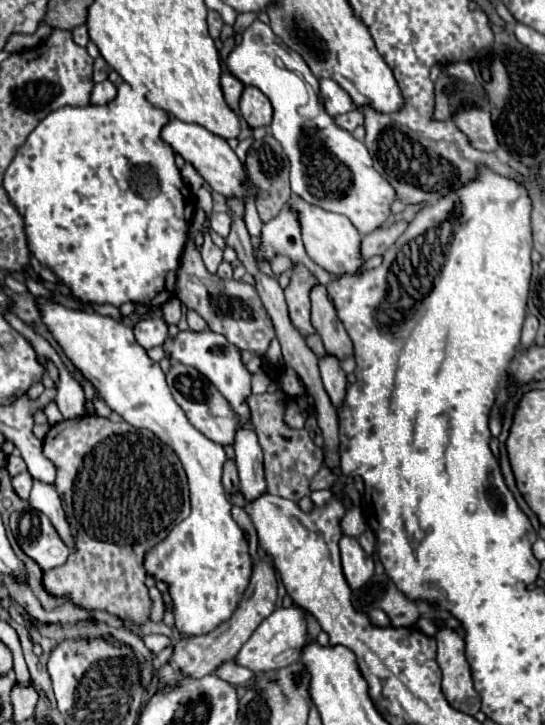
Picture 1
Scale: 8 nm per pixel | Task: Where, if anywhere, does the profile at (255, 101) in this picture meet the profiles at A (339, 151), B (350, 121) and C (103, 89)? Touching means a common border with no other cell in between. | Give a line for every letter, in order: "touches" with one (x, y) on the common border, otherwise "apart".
A: touches (267, 99)
B: apart
C: apart

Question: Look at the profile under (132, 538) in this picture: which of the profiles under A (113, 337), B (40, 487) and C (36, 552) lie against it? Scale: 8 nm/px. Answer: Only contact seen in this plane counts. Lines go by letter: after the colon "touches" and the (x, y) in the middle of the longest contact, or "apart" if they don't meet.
A: touches (185, 477)
B: touches (64, 515)
C: touches (60, 565)

